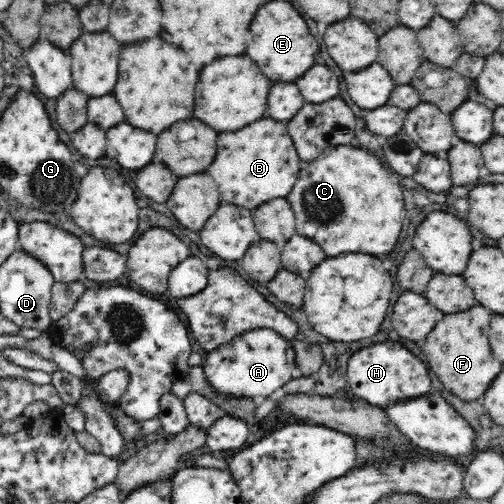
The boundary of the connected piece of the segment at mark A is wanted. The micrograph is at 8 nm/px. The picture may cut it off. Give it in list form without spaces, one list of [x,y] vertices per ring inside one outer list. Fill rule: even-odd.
[[[256,328],[243,332],[230,342],[208,351],[203,369],[208,382],[220,394],[257,401],[270,396],[292,380],[290,372],[295,364],[295,350],[291,342],[271,328]]]

